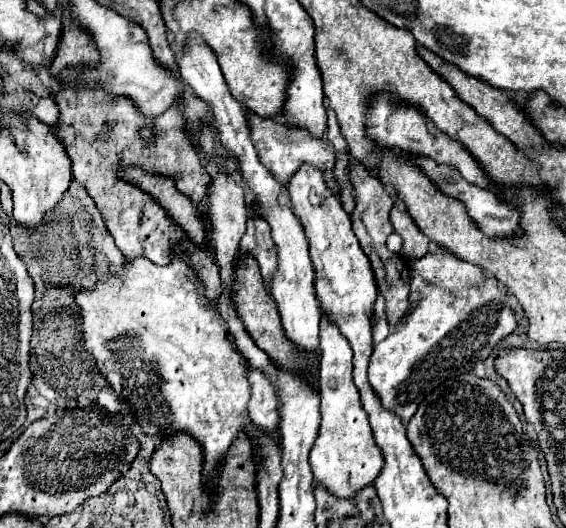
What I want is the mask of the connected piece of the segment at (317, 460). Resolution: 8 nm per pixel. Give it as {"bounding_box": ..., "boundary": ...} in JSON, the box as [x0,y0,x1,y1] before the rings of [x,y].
{"bounding_box":[310,311,384,497],"boundary":[[[326,311],[320,319],[320,413],[322,423],[314,447],[310,451],[310,465],[316,483],[322,483],[336,497],[354,497],[362,487],[372,485],[378,477],[384,457],[372,437],[368,415],[360,403],[360,393],[352,381],[352,349],[348,339],[330,321]]]}

